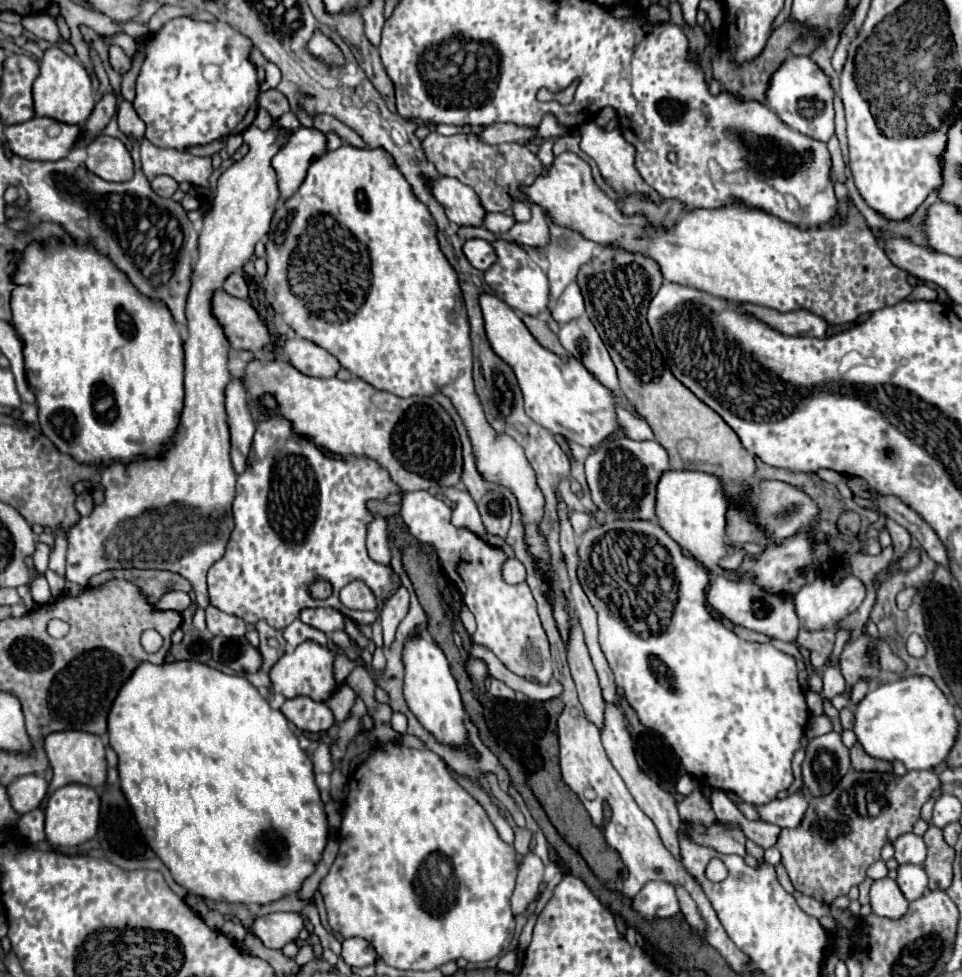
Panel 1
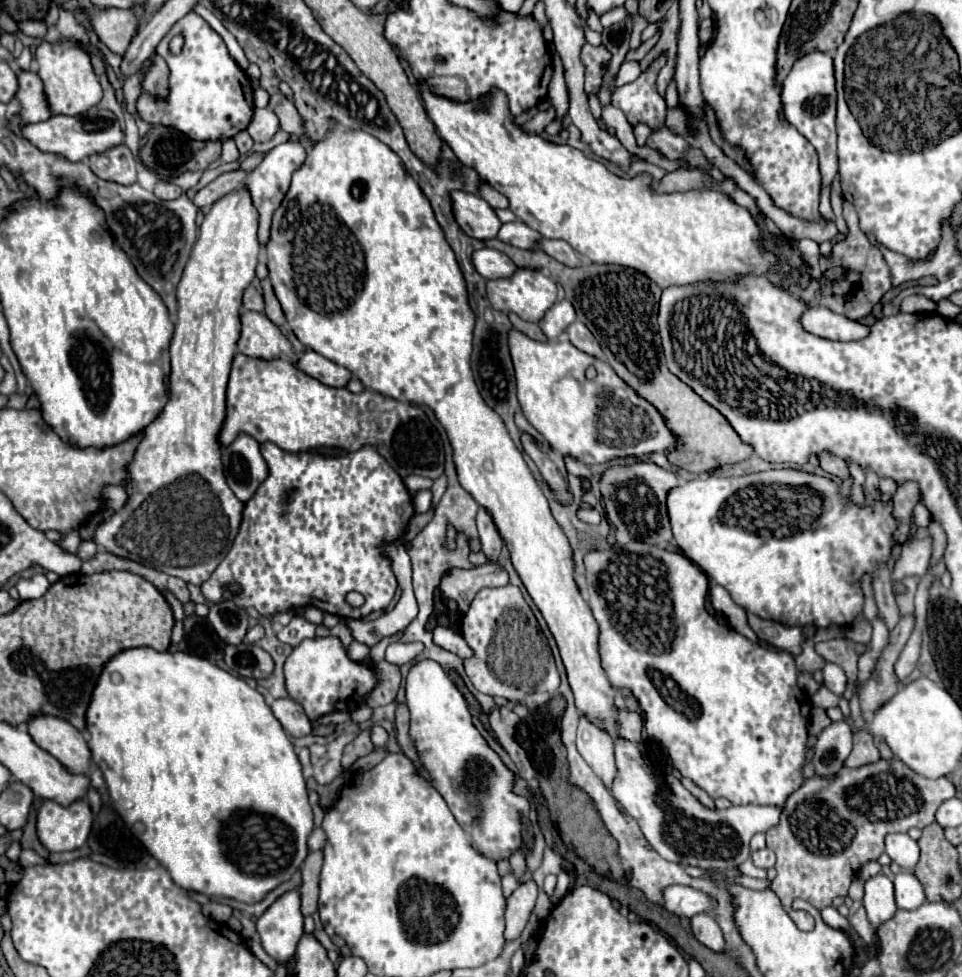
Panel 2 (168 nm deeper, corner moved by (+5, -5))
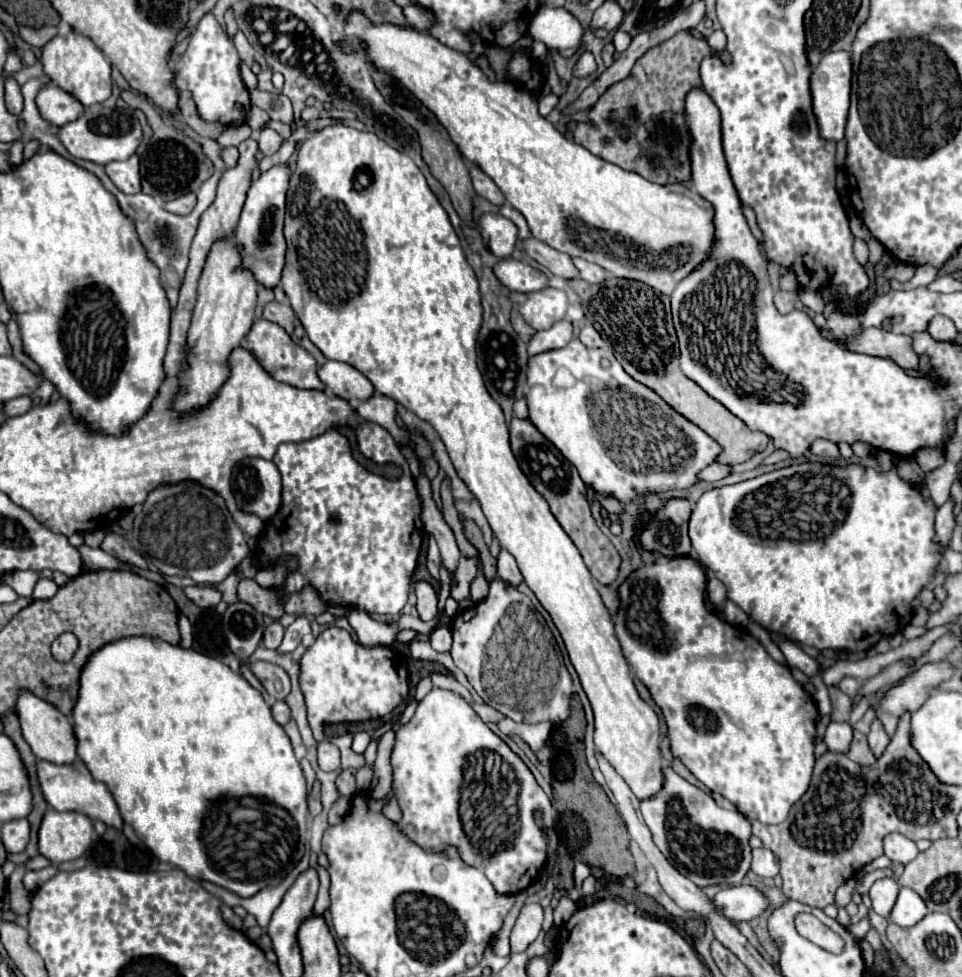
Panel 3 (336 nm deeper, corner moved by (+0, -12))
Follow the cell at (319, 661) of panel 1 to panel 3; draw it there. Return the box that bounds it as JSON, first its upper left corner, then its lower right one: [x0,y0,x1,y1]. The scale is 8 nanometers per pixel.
[299,626,409,740]

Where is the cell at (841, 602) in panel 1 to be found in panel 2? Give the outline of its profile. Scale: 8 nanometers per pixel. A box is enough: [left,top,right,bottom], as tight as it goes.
[892,535,932,581]

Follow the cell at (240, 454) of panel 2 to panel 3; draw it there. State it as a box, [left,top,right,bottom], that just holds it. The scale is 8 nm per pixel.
[231,458,281,522]

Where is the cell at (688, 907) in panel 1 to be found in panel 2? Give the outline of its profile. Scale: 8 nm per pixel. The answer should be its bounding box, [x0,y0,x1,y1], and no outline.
[692,913,726,953]

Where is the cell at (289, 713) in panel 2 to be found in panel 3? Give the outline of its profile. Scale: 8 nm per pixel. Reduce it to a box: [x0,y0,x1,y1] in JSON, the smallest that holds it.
[271,702,291,726]

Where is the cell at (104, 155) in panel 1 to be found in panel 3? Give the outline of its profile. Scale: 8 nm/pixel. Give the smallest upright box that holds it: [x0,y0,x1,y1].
[105,154,141,194]

